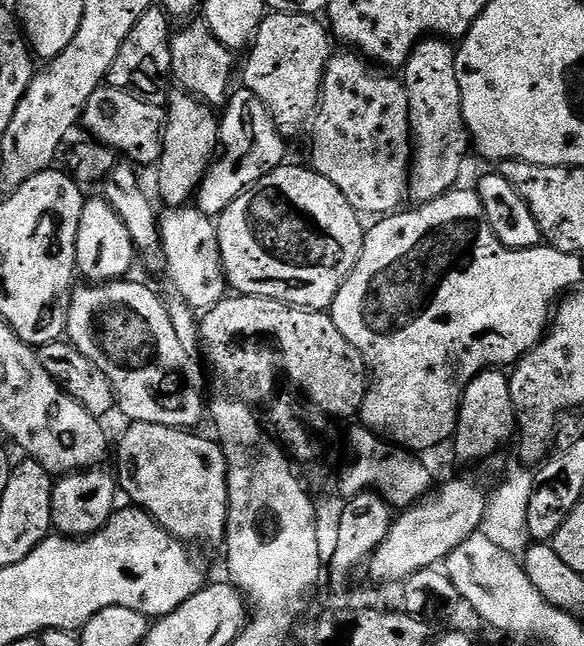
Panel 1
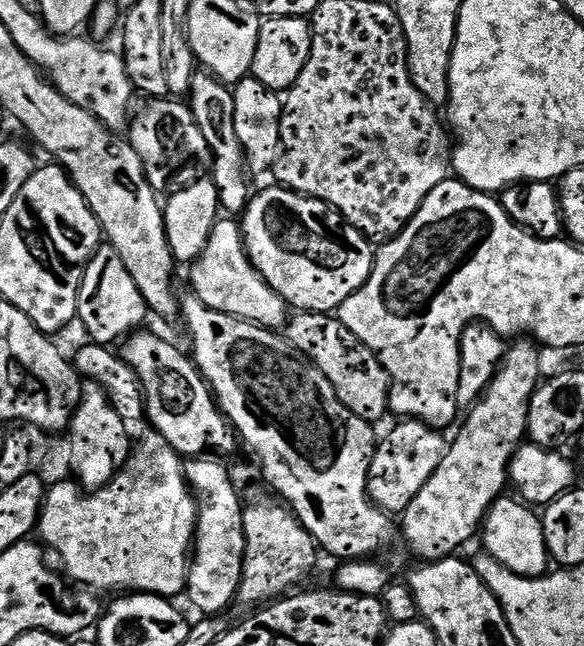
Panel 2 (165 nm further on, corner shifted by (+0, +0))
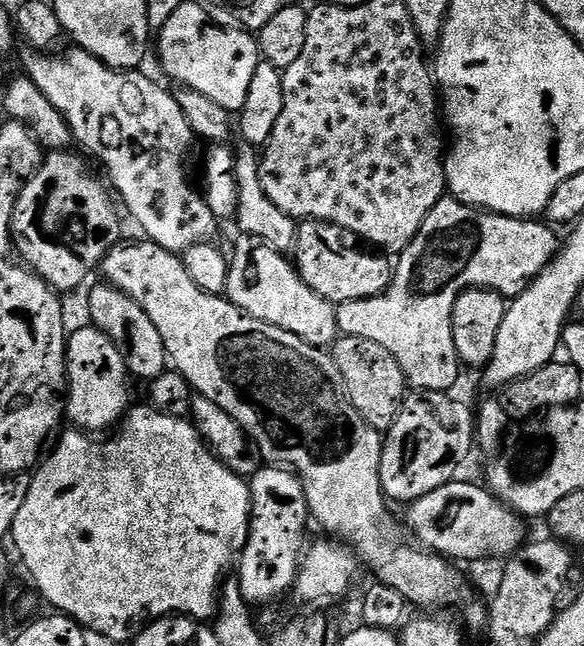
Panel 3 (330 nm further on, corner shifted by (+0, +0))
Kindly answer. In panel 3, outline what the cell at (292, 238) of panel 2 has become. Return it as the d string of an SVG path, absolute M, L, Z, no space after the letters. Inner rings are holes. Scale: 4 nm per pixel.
M321 220L303 221L296 230L294 267L310 290L332 301L333 305L378 296L392 280L393 265L387 264L383 255L359 252L356 244L356 235L342 226Z

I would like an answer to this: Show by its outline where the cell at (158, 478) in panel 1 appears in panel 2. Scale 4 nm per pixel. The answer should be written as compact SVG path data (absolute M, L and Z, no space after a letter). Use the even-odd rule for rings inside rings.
M192 458L187 461L186 475L188 487L192 489L197 501L196 534L194 537L194 559L188 570L188 587L186 597L200 612L205 612L205 617L216 618L220 611L236 600L236 591L240 588L242 574L244 573L244 504L242 496L236 493L232 485L232 476L223 459L220 458Z

